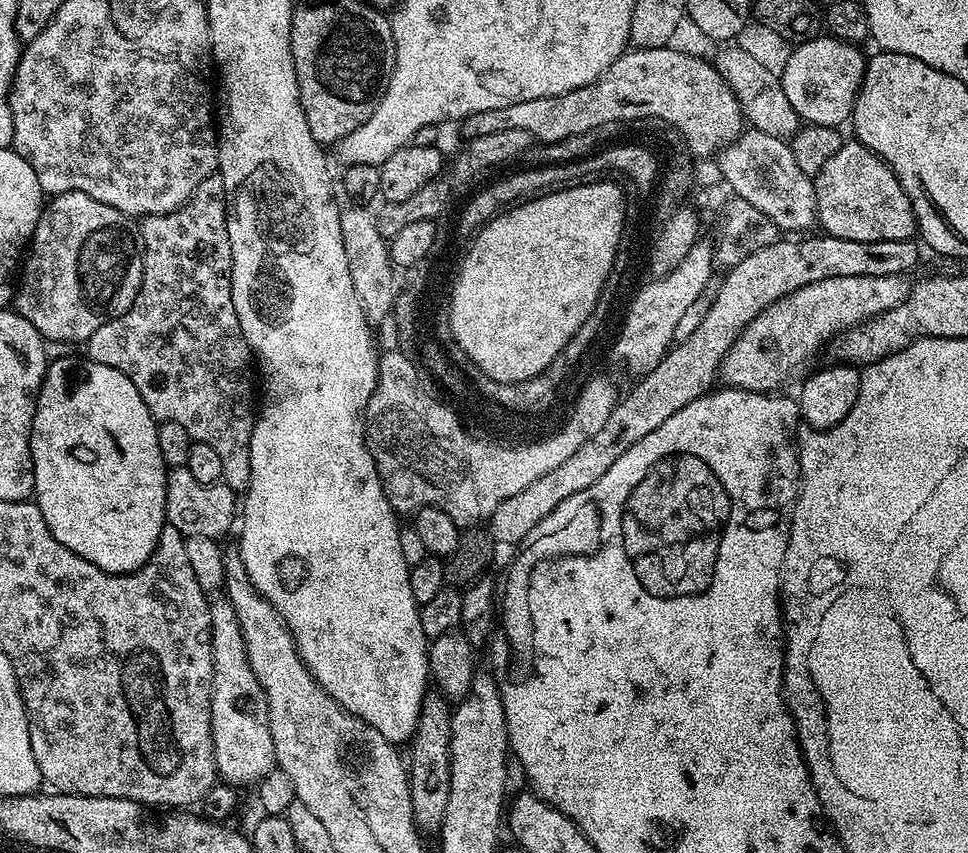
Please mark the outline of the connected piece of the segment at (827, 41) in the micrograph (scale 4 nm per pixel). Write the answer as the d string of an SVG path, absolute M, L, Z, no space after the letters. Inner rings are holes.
M820 34L793 47L785 70L779 75L780 85L782 90L786 90L786 98L790 98L790 106L794 106L805 125L839 129L840 123L851 117L860 84L864 80L866 56L860 51L857 45L836 40L827 34Z

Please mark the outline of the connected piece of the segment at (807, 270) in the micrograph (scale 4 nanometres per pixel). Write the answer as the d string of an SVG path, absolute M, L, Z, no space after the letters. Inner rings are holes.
M827 234L809 235L807 238L781 238L762 250L754 250L750 258L742 258L734 267L727 269L720 293L715 293L702 326L668 349L654 370L645 372L635 381L628 393L619 397L616 409L606 418L602 430L594 434L562 466L542 474L538 482L526 486L522 494L514 494L494 510L490 518L490 535L497 545L516 544L527 541L530 530L538 526L558 505L574 494L594 486L634 442L642 442L646 434L658 430L670 414L678 414L682 406L690 406L700 396L713 391L716 375L724 364L724 355L736 344L754 318L762 314L774 302L784 299L802 286L822 282L835 276L904 276L920 260L917 241L895 240L894 242L850 242L846 238L834 238ZM808 239L809 240L804 240ZM800 240L800 241L796 241Z

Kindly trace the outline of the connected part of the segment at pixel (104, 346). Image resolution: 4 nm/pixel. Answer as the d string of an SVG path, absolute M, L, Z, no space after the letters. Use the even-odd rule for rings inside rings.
M218 174L206 178L202 182L202 186L194 192L189 200L170 214L143 217L140 233L144 239L144 281L140 287L140 294L130 306L130 310L126 310L126 314L106 322L106 326L98 326L98 330L94 330L94 334L86 342L87 359L98 362L102 366L114 366L114 370L126 374L126 378L130 378L130 382L134 382L134 386L138 386L138 394L142 394L150 414L157 422L165 420L178 422L178 426L184 427L191 434L195 443L212 447L218 454L218 458L222 458L223 483L227 484L237 494L247 493L248 484L251 482L250 438L258 415L258 392L256 396L255 390L252 389L252 372L254 376L252 349L248 347L244 332L238 322L238 314L234 310L232 251L230 250L230 234L228 233L228 195L226 194L224 179Z

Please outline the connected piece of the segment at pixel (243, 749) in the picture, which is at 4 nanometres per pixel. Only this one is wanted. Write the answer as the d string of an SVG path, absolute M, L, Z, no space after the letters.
M226 598L216 599L208 605L212 623L212 749L216 770L225 784L255 785L276 767L268 703L258 678L251 670L234 606Z

